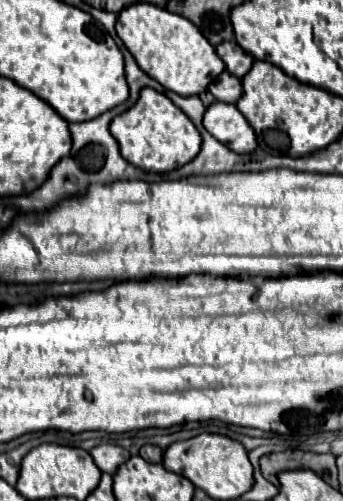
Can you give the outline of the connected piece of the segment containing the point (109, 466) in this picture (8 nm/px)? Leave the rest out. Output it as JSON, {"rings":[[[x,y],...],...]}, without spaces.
{"rings":[[[102,444],[102,446],[96,446],[90,450],[96,466],[108,474],[114,474],[116,468],[120,464],[124,464],[130,454],[126,448],[120,448],[120,446],[114,446],[114,444]]]}

